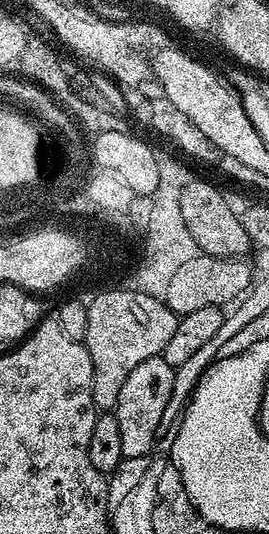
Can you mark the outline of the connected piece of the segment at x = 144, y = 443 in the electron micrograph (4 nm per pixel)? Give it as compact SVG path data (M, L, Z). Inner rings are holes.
M162 355L146 359L146 363L138 363L138 367L130 371L130 379L126 379L126 384L122 386L122 395L118 395L118 403L114 410L122 438L122 455L125 459L147 458L157 448L158 438L165 424L164 416L170 413L175 374L174 366L166 363Z

